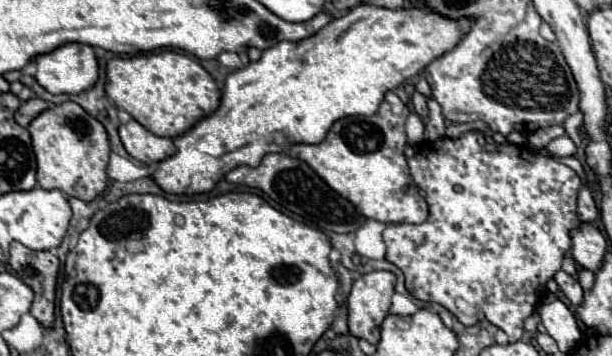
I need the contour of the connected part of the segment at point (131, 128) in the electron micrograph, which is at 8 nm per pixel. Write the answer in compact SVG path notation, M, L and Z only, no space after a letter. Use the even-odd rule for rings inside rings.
M130 119L126 125L120 125L120 139L122 139L126 151L130 153L130 157L134 157L136 161L142 161L146 165L160 163L166 157L176 153L172 139L150 133L134 119Z

